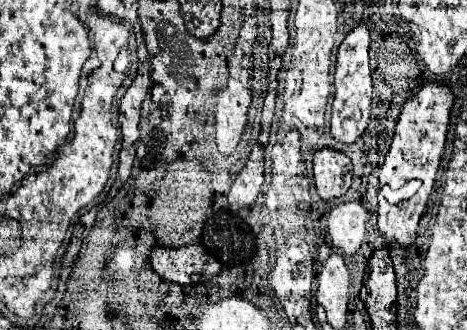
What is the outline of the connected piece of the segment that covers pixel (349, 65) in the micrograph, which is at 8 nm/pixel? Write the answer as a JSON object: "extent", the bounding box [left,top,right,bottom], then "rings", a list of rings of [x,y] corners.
{"extent":[331,24,371,144],"rings":[[[359,24],[339,46],[337,52],[337,70],[335,70],[335,100],[331,116],[331,136],[337,142],[353,144],[359,140],[369,124],[371,116],[371,68],[369,68],[369,30],[365,24]]]}

